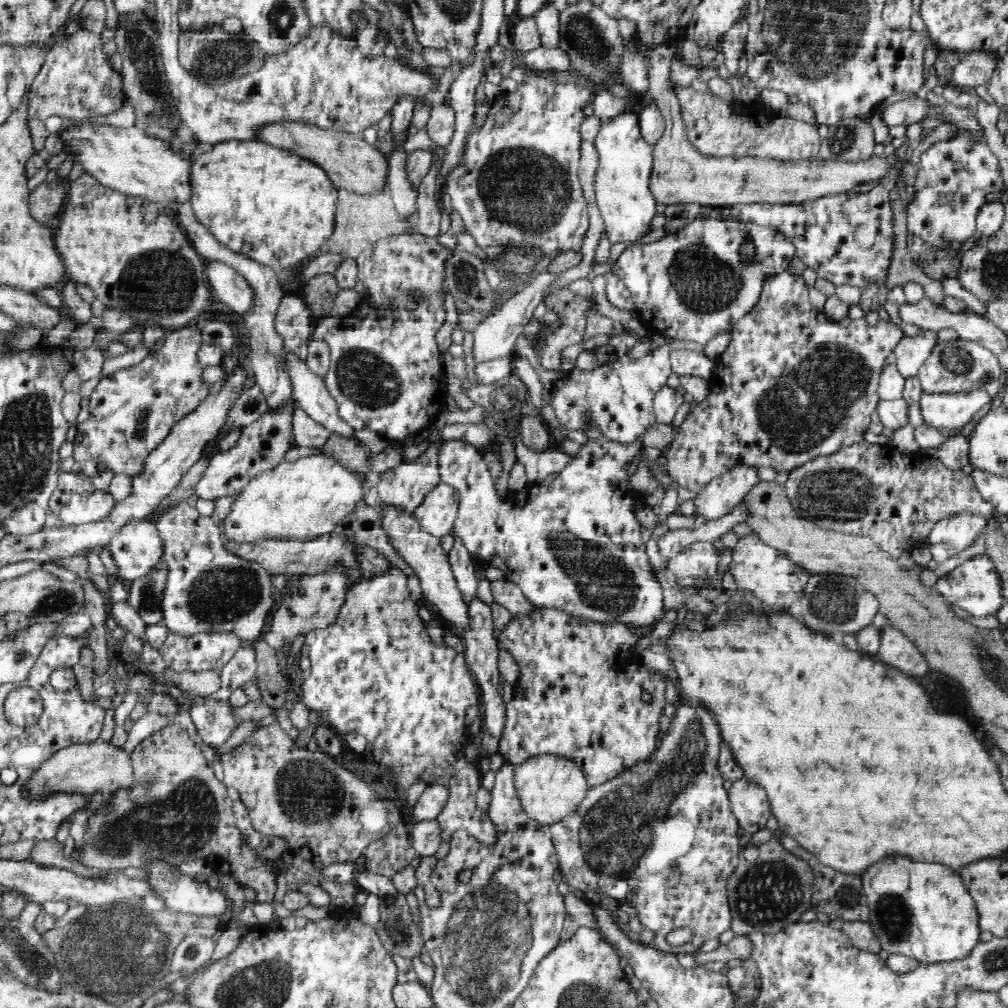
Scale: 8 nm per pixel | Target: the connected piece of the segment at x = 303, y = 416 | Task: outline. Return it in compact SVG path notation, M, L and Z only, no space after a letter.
M298 403L292 414L291 428L297 446L321 448L331 435L331 430L312 419Z

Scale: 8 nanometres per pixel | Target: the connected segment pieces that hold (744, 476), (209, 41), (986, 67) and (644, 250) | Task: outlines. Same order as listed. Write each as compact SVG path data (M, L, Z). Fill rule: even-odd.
M750 466L734 467L730 472L712 479L708 484L700 488L700 490L696 492L696 496L691 499L693 508L695 508L693 513L696 514L696 518L700 520L698 523L712 522L712 520L718 520L718 518L730 514L730 512L740 504L740 500L744 498L744 495L747 494L748 488L750 488L752 484L760 482L756 469Z
M215 26L201 32L181 31L178 38L178 58L182 67L205 83L224 83L252 74L267 57L245 32L231 34L221 26Z
M984 50L959 52L958 55L959 63L953 69L953 77L949 84L969 90L985 85L999 60L996 52L986 53Z
M705 209L705 212L709 212L709 214L699 215L694 222L690 222L690 224L687 224L684 228L680 228L680 230L674 233L666 234L662 239L626 248L626 250L620 254L618 260L611 266L610 272L614 272L622 280L631 294L632 302L638 313L639 322L643 326L643 332L648 331L652 334L676 338L676 340L692 340L692 342L706 345L712 340L712 337L730 331L740 318L743 318L744 315L754 310L754 306L758 304L762 294L762 288L764 288L766 282L779 279L784 272L789 271L789 267L794 261L796 247L784 234L769 226L736 222L731 218L723 219L720 217L719 209ZM746 242L749 242L749 244L753 246L753 255L750 257L750 260L747 260L747 258L742 255L742 248L744 248Z

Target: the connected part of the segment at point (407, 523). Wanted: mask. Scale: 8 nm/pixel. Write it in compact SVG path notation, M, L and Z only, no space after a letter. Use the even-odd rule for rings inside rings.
M397 510L381 512L384 517L384 529L388 531L390 541L396 547L396 551L406 559L408 565L414 568L414 573L420 580L424 598L440 610L441 617L452 623L452 631L462 637L471 628L469 602L458 587L458 581L449 563L449 556L440 546L439 539L424 532L417 520L413 518L413 514L405 514Z

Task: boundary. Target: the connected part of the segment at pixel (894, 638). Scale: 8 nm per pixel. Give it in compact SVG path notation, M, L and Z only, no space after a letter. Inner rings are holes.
M890 624L880 632L880 648L874 656L878 661L898 668L908 676L918 676L918 680L929 672L927 660L902 630Z

